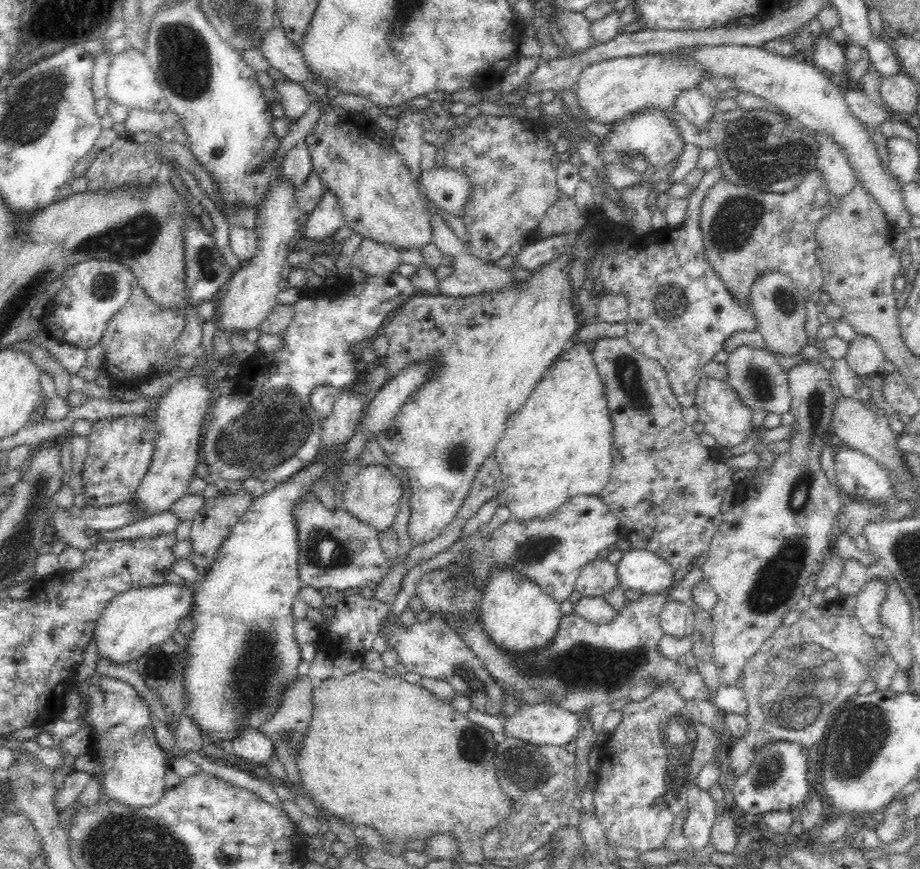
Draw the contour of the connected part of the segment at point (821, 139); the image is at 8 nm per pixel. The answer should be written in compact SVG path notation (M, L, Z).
M816 131L812 135L818 143L815 169L822 173L828 190L840 198L853 187L855 181L850 161L832 135L824 131Z

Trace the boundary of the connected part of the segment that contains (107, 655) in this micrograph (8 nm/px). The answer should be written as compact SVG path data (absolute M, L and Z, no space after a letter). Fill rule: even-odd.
M164 582L160 586L144 586L144 588L126 590L118 594L108 602L102 611L100 618L95 622L93 638L96 640L96 650L99 658L130 665L130 662L138 660L148 648L166 642L172 633L178 628L178 622L183 616L190 616L193 607L193 587L189 584L182 587L180 584Z

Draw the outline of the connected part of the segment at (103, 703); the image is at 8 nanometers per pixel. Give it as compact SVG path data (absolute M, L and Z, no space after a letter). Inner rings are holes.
M98 673L92 675L86 696L96 738L92 752L102 765L103 798L134 807L153 805L164 794L169 756L154 736L148 703L131 684Z

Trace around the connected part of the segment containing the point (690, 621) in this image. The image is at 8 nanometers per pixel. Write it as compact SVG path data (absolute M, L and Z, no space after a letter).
M668 600L658 616L658 623L665 635L689 638L694 632L694 611L690 603Z

